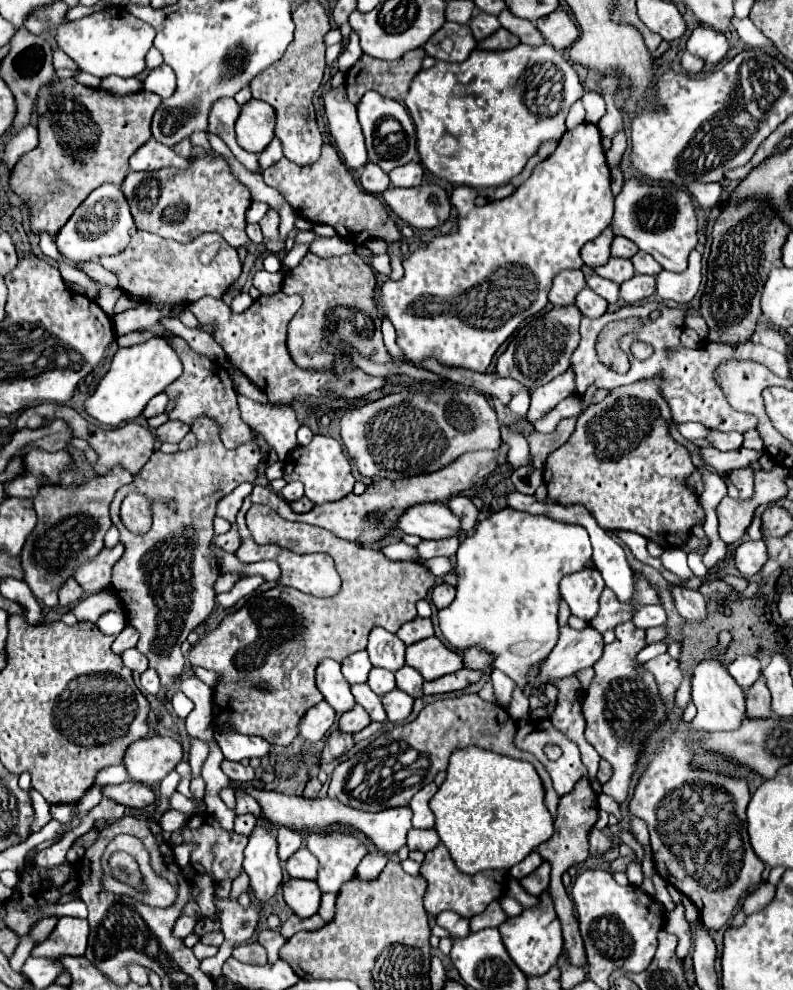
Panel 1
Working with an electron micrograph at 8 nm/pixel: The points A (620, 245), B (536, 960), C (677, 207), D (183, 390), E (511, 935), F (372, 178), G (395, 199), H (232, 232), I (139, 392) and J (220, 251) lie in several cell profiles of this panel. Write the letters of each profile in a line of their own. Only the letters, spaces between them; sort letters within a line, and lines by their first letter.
A
B E
C
D
F
G
H
I
J

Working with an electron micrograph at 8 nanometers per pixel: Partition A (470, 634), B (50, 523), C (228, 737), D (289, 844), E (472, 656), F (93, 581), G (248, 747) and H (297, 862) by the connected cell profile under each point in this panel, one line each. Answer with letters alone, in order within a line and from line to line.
A
B
C G
D
E
F
H

